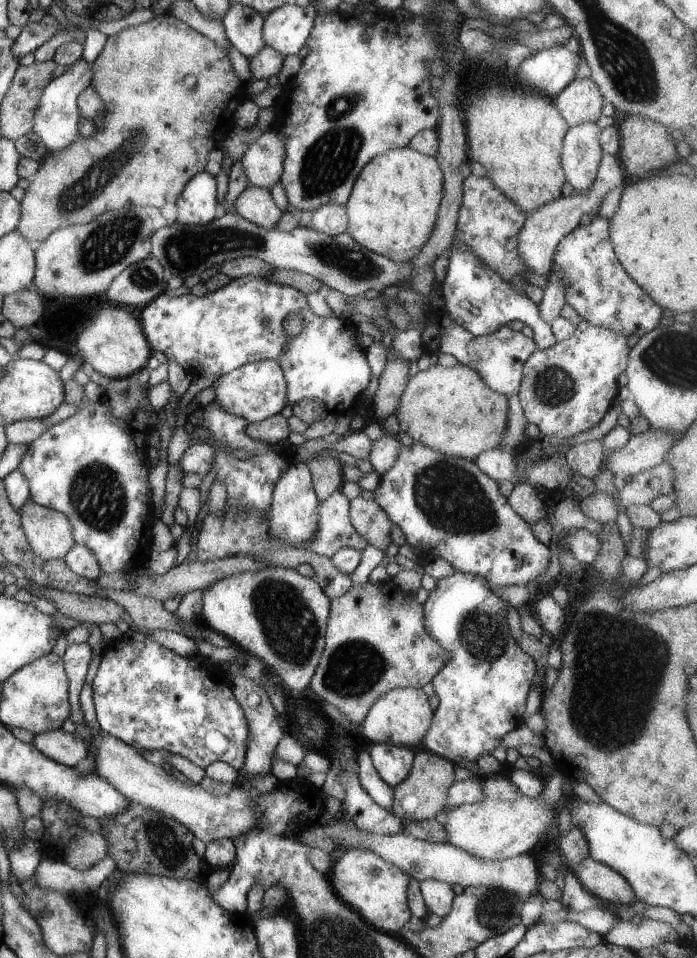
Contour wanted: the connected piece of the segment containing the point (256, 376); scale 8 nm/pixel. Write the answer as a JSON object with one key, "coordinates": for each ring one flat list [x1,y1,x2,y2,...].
{"coordinates":[[276,359,245,364,212,383,215,395,213,402,232,416,244,418,247,423,257,423,269,416,279,416,287,405,286,377]]}

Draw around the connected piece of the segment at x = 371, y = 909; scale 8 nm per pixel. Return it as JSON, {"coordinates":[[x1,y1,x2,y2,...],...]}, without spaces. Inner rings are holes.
{"coordinates":[[353,848,336,860,329,876,335,893,369,925,389,935,398,934,411,917,407,892,411,877,371,850]]}

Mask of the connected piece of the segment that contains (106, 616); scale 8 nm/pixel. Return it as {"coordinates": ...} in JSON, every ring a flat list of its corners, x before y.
{"coordinates":[[42,587,35,594,54,602,60,614,79,623,94,623,103,625,106,622,116,624,121,617,123,608,110,599,87,597,78,593,69,593,56,588]]}

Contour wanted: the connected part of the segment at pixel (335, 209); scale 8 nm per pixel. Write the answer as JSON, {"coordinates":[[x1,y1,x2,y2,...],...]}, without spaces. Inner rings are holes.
{"coordinates":[[340,203,323,204,312,214,312,220,306,220,305,224,306,227,330,235,344,233,349,225,346,205]]}

